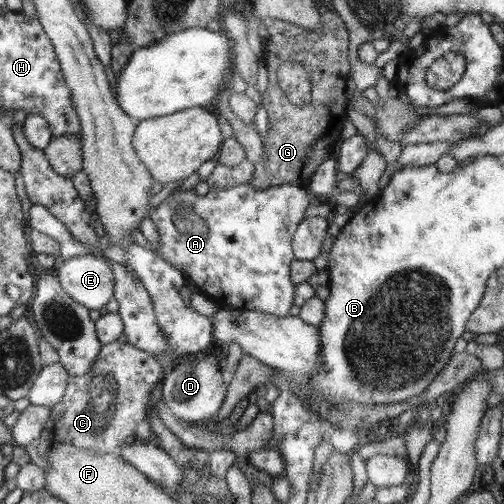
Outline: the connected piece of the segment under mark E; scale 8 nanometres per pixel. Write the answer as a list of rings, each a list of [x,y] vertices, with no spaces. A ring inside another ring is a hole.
[[[88,254],[64,260],[57,277],[68,296],[89,310],[100,310],[114,294],[111,266],[98,256]]]

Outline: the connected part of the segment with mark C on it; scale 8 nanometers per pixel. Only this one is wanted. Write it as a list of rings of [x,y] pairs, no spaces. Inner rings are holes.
[[[114,341],[103,345],[88,374],[68,378],[62,400],[51,408],[52,414],[35,442],[38,456],[46,459],[52,448],[70,443],[94,454],[115,452],[122,444],[135,439],[138,425],[152,410],[152,392],[166,373],[158,359],[131,344]]]

